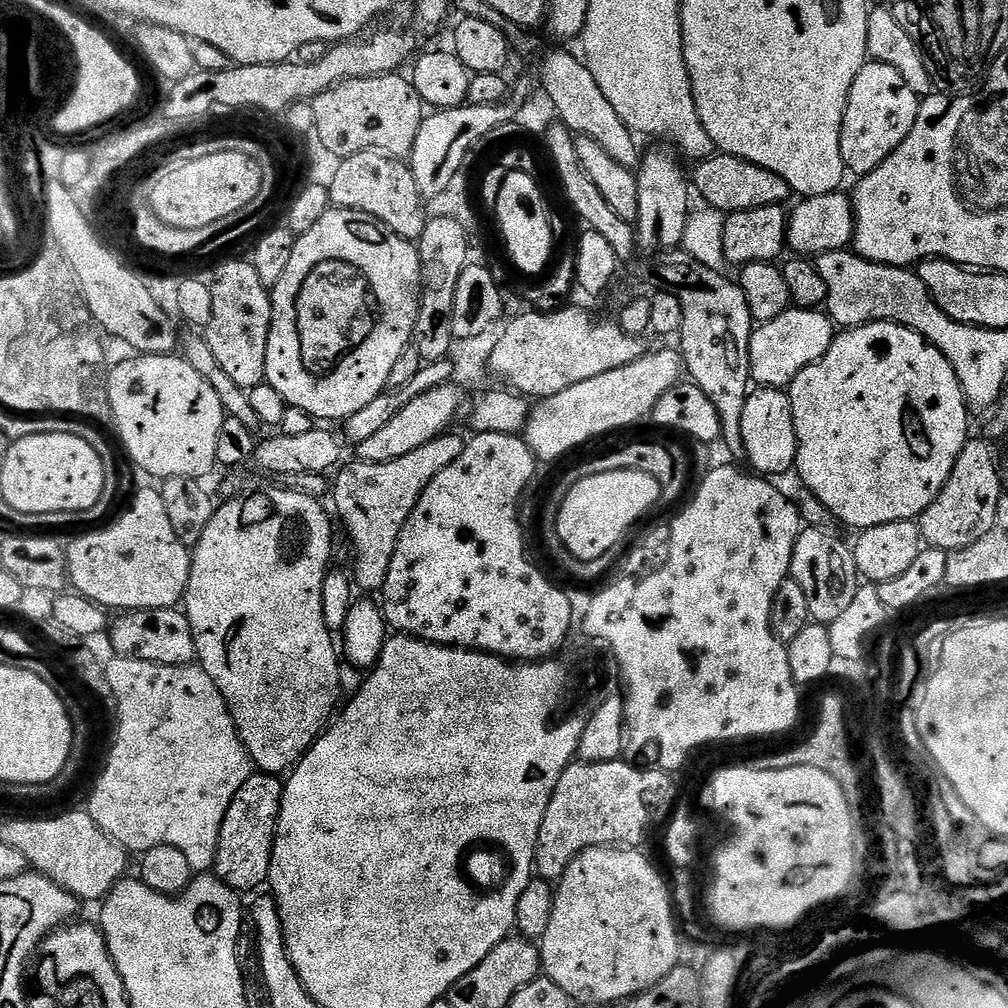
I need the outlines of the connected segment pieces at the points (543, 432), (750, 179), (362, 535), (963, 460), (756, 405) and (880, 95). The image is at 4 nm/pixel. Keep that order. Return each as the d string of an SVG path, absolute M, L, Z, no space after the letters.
M675 347L664 348L661 352L645 351L643 356L637 356L629 364L598 374L598 378L586 378L586 382L578 382L578 386L543 397L539 401L540 406L529 411L522 438L537 460L558 462L571 448L595 436L628 428L643 416L647 417L658 398L681 380L682 357Z
M713 154L706 160L699 161L695 165L696 173L691 173L690 180L700 191L700 196L705 205L717 208L719 212L741 212L742 210L754 210L762 206L783 205L784 199L790 196L790 189L778 174L758 166L754 162L746 162L737 156L725 156Z
M441 434L430 442L418 446L413 452L402 454L402 458L394 458L390 462L381 464L356 464L345 463L343 467L335 473L334 479L330 484L330 501L336 507L336 512L340 515L340 520L344 523L344 528L348 531L348 536L352 539L352 568L350 576L354 581L355 587L360 588L361 593L379 593L384 584L384 578L388 573L390 558L396 549L396 542L400 537L402 526L408 520L408 514L412 511L420 495L424 493L424 488L433 478L446 466L450 464L464 449L465 441L459 440L453 434Z
M969 438L940 492L918 517L921 537L933 548L951 550L960 547L984 524L982 522L988 515L995 513L1001 495L1001 469L987 442Z
M753 387L740 415L740 443L751 467L760 474L784 472L796 463L796 431L792 425L792 407L787 395L778 388Z
M869 62L864 65L864 69L854 78L854 86L850 86L850 98L846 102L846 114L842 122L842 134L840 135L840 149L842 150L842 162L849 173L853 172L853 177L859 178L872 172L880 165L886 157L895 150L897 146L910 134L914 126L914 118L918 118L921 97L906 86L902 74L894 70L894 66L886 66Z

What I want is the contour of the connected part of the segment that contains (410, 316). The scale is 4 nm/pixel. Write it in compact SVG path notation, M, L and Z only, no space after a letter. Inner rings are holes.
M329 207L328 211L322 214L322 218L319 218L309 231L298 237L294 250L290 254L290 262L287 263L286 270L282 270L282 278L278 278L278 282L270 290L272 321L266 342L266 362L264 363L266 383L274 386L274 390L278 390L278 394L282 394L287 407L306 410L306 414L310 414L313 421L332 422L328 420L337 420L337 422L343 422L349 416L358 414L358 410L362 410L362 406L370 406L370 402L374 402L374 398L378 398L378 394L389 387L388 378L390 370L394 370L394 362L411 345L414 322L418 318L420 289L420 250L413 241L403 240L398 234L388 231L373 216L367 216L349 208Z

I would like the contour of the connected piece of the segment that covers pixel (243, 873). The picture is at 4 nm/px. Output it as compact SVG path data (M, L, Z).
M253 774L234 794L222 818L214 859L214 874L226 887L241 890L267 877L281 791L281 781L275 775Z

